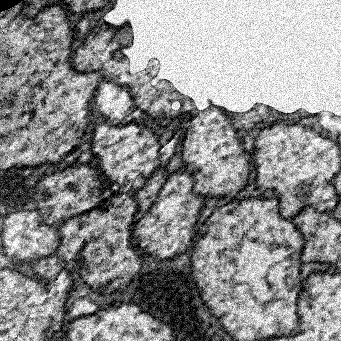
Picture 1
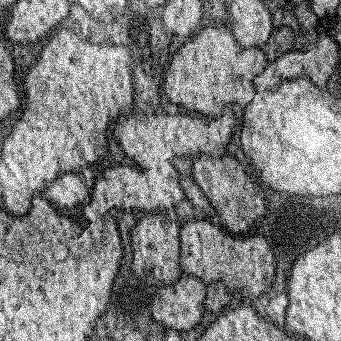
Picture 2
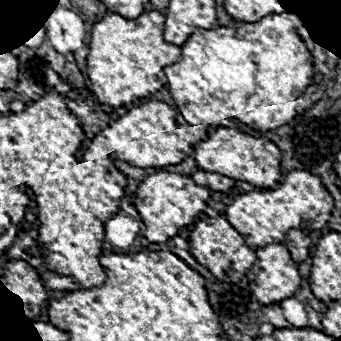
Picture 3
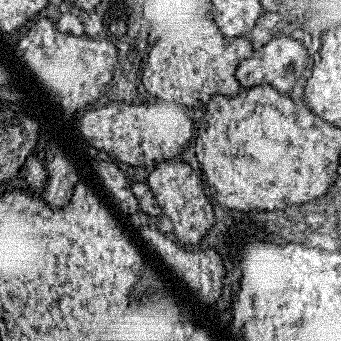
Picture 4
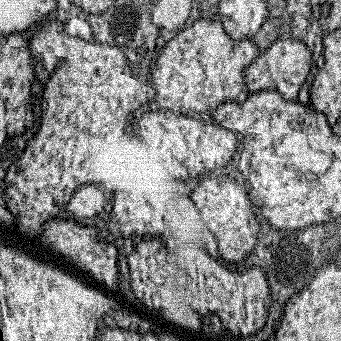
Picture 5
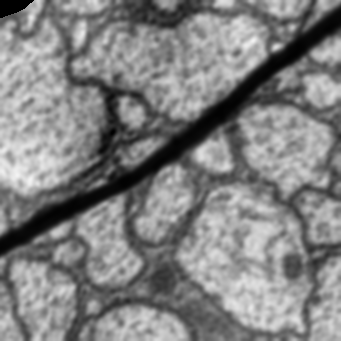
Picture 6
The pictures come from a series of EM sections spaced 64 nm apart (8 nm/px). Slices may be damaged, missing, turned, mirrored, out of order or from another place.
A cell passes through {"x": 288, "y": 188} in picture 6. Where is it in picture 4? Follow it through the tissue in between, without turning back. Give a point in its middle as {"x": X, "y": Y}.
{"x": 190, "y": 65}

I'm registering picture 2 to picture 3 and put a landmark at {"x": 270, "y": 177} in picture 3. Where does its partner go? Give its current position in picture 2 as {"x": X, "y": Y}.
{"x": 239, "y": 225}

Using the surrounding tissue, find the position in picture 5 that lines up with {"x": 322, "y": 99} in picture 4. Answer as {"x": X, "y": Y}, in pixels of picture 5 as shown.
{"x": 327, "y": 105}

